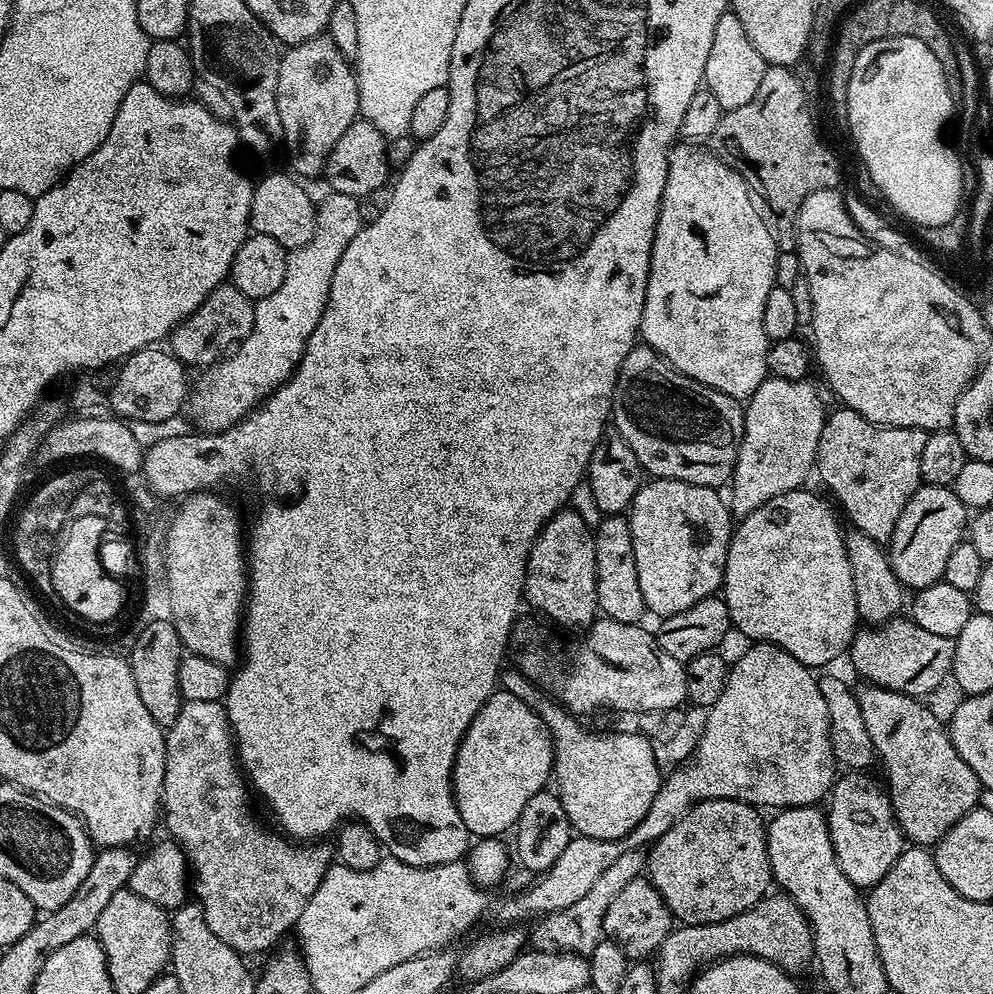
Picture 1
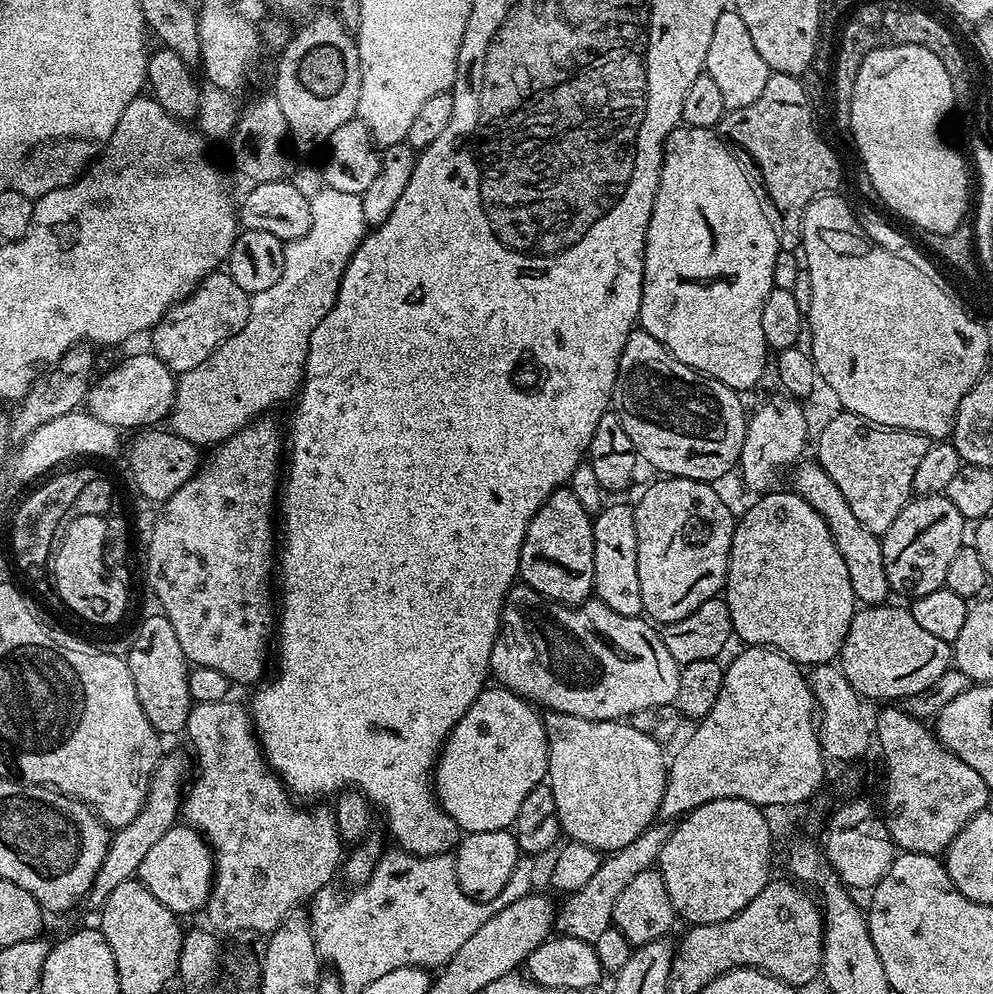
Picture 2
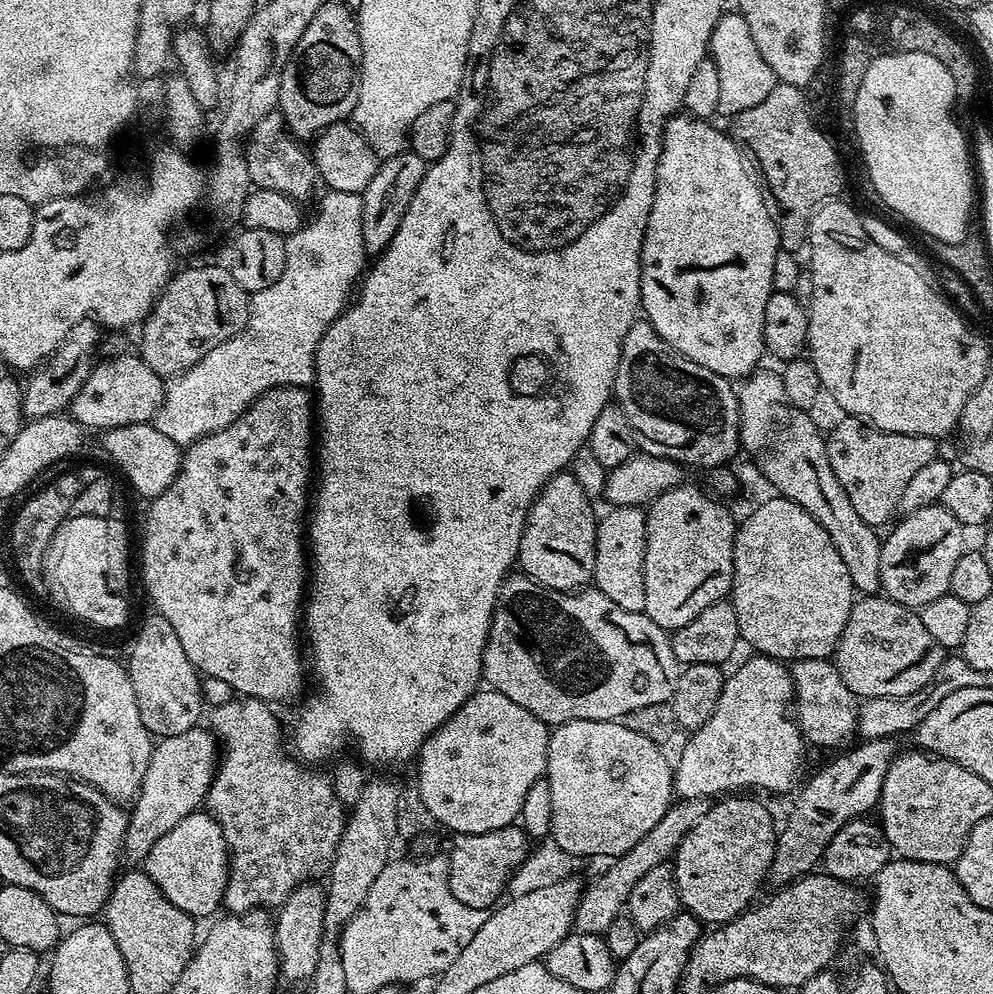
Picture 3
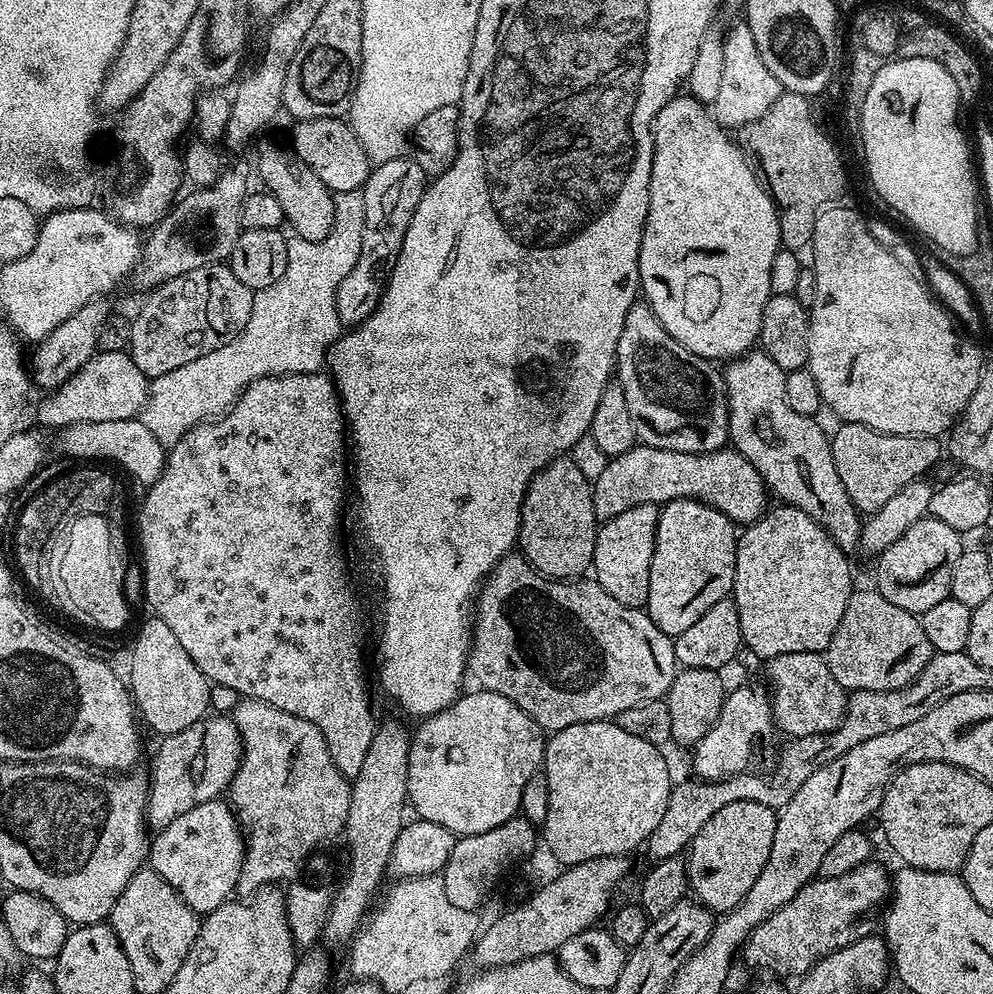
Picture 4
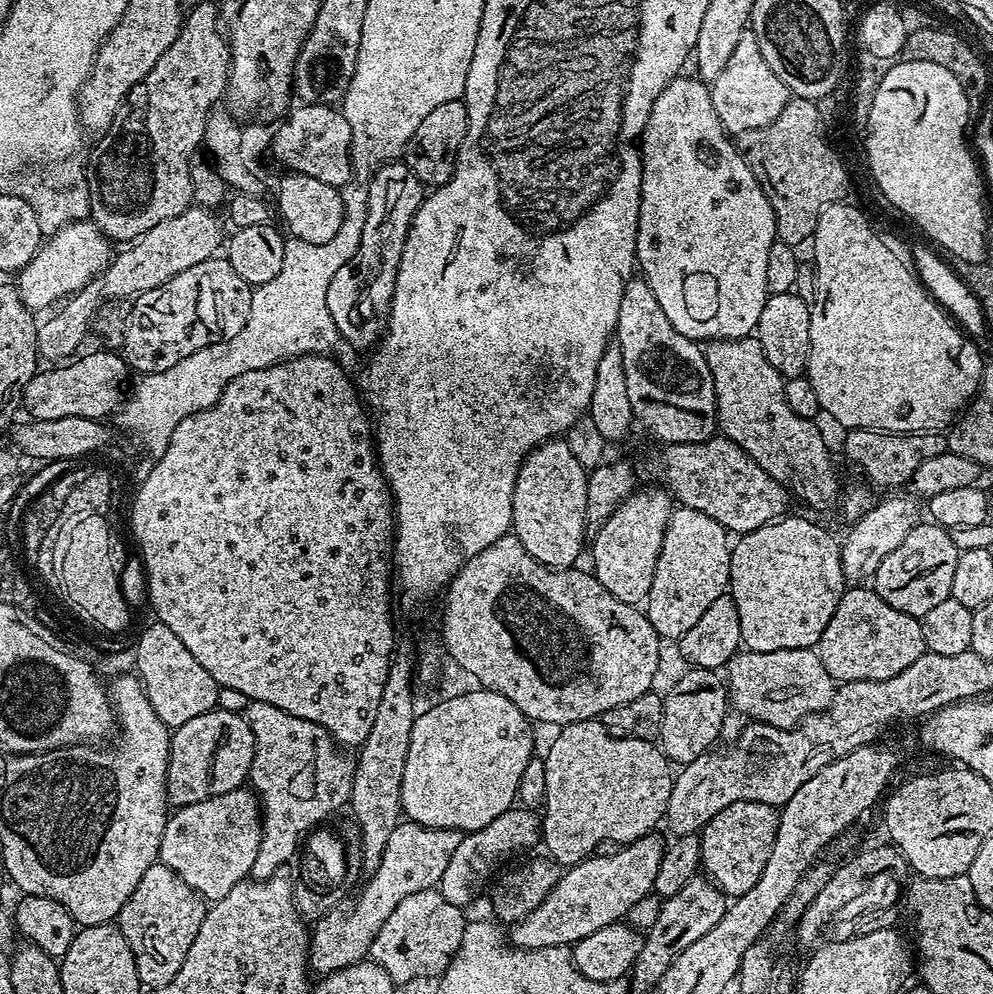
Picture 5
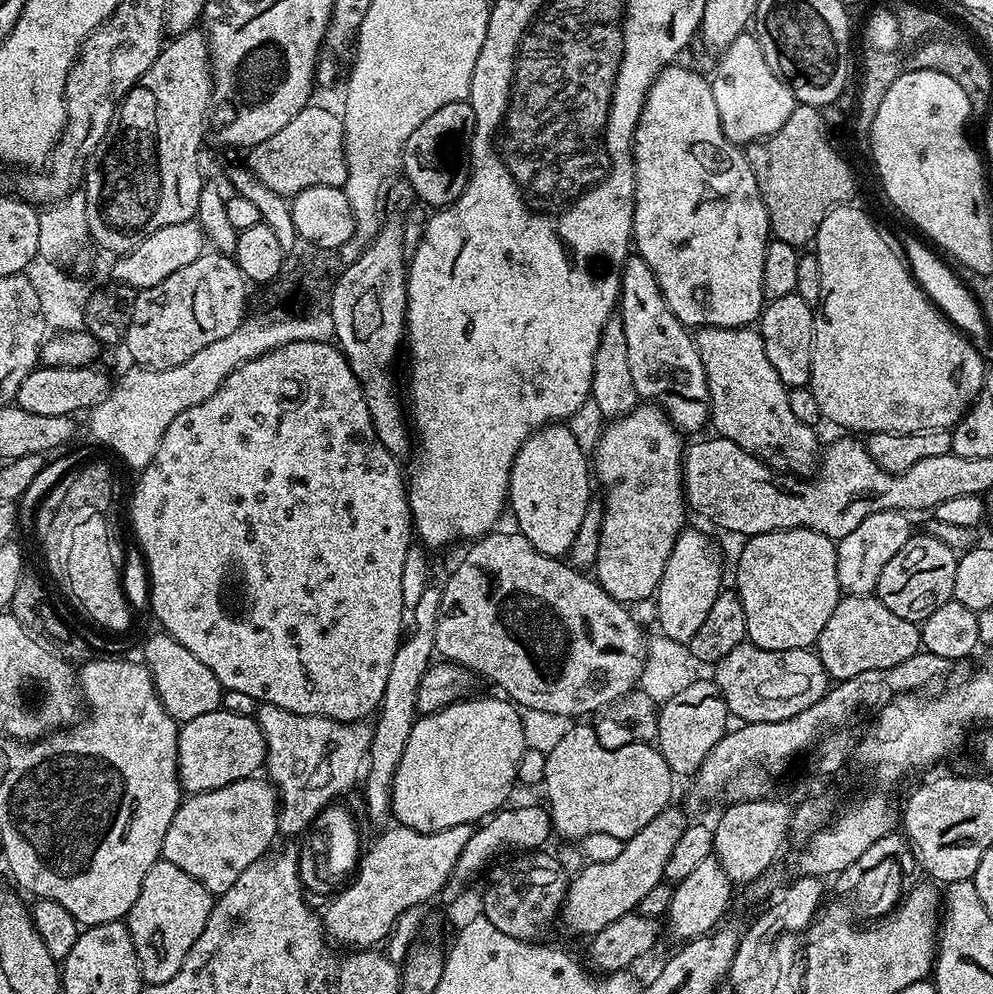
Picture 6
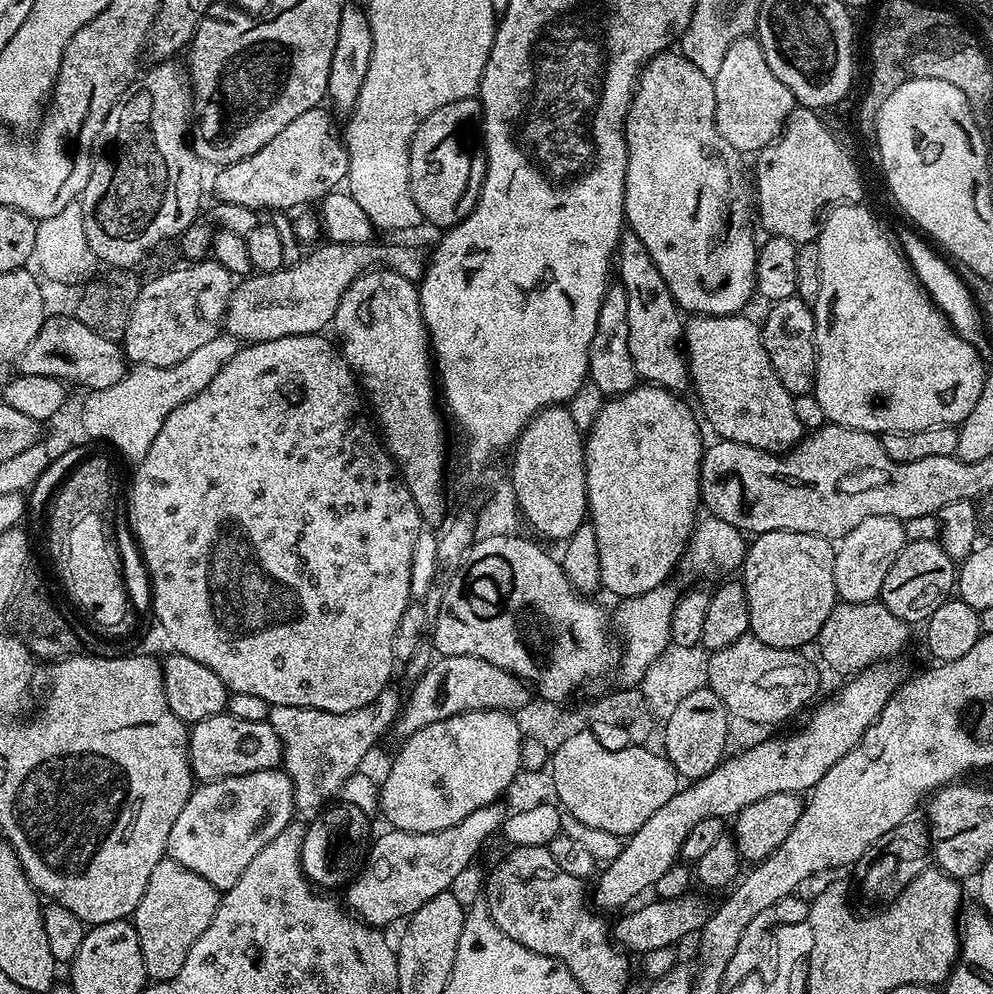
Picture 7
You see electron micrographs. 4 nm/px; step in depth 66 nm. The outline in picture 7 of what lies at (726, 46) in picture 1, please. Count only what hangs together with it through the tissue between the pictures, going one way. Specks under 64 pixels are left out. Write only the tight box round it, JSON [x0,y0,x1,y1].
[712,35,794,152]

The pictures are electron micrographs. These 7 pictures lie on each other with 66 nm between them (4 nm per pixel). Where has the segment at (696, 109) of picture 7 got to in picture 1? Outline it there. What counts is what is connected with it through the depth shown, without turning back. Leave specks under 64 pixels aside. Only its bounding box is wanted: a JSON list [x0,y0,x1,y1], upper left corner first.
[640,142,778,402]

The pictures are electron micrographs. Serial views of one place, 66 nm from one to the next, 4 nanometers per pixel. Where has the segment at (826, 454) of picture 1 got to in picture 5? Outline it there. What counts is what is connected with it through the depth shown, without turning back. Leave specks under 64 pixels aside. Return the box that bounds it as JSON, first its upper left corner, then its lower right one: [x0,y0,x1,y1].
[843,428,946,490]

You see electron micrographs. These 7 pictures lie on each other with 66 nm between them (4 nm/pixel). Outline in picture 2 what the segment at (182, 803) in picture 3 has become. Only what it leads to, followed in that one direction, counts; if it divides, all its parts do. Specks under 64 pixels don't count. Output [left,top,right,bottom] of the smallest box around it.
[86,755,190,910]

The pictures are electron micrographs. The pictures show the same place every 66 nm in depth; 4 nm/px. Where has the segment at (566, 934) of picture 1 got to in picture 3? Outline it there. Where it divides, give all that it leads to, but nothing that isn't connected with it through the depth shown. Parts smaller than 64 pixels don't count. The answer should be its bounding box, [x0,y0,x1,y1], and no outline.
[575,800,709,935]

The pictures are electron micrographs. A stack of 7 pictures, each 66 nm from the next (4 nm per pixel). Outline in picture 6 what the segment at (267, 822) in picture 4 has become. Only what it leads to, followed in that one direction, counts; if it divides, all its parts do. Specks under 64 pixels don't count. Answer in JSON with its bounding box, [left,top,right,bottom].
[254,704,373,837]

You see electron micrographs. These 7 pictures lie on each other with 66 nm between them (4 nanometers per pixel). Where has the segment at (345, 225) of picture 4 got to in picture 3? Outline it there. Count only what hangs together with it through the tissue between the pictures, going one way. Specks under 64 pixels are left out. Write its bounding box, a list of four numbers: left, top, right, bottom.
[154,190,366,446]

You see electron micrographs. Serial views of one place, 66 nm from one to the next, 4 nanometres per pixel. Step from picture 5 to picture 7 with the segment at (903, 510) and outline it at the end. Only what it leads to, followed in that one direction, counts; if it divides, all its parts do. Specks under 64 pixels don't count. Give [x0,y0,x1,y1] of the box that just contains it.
[834,516,909,604]

